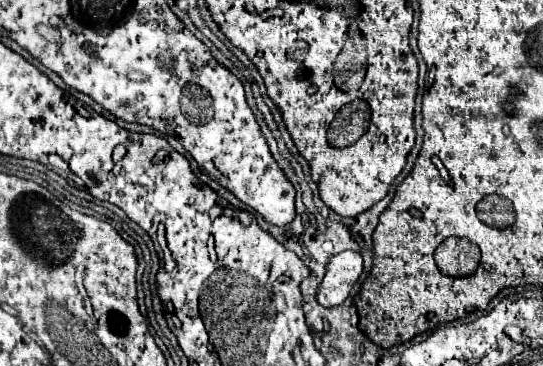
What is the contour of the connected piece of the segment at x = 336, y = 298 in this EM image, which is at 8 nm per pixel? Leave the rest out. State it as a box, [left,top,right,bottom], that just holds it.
[316,250,362,306]

